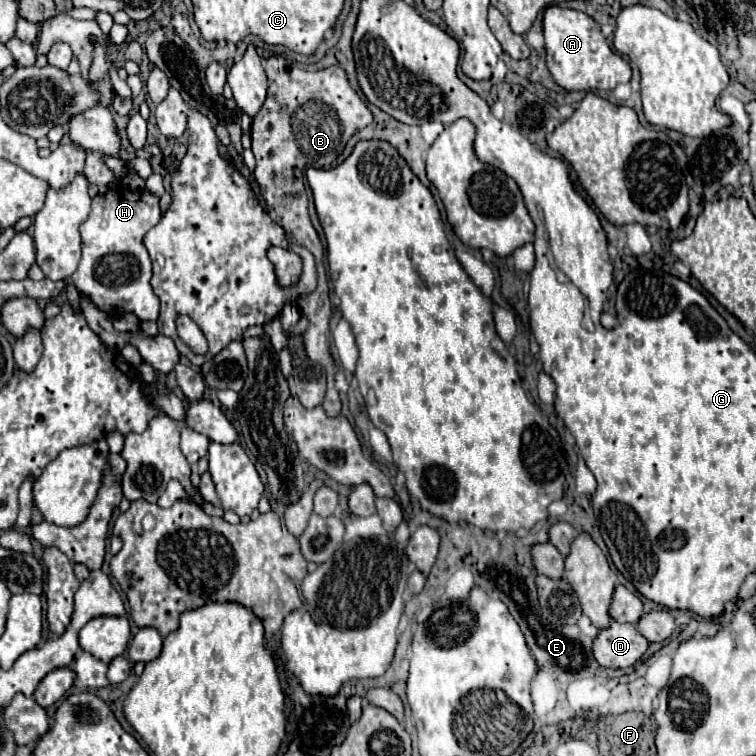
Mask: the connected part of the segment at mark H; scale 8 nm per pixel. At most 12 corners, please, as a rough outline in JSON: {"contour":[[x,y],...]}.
{"contour":[[108,189],[64,279],[110,317],[158,321],[142,243],[160,197]]}

